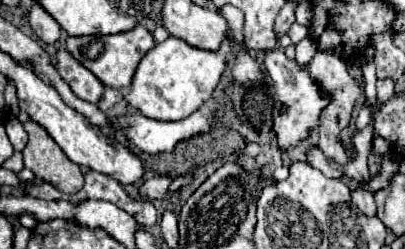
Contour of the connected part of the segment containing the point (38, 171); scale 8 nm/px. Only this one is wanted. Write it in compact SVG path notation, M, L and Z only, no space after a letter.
M34 121L24 123L28 143L22 151L24 167L28 167L38 179L54 185L62 193L76 193L84 185L82 171L72 163L44 127Z

